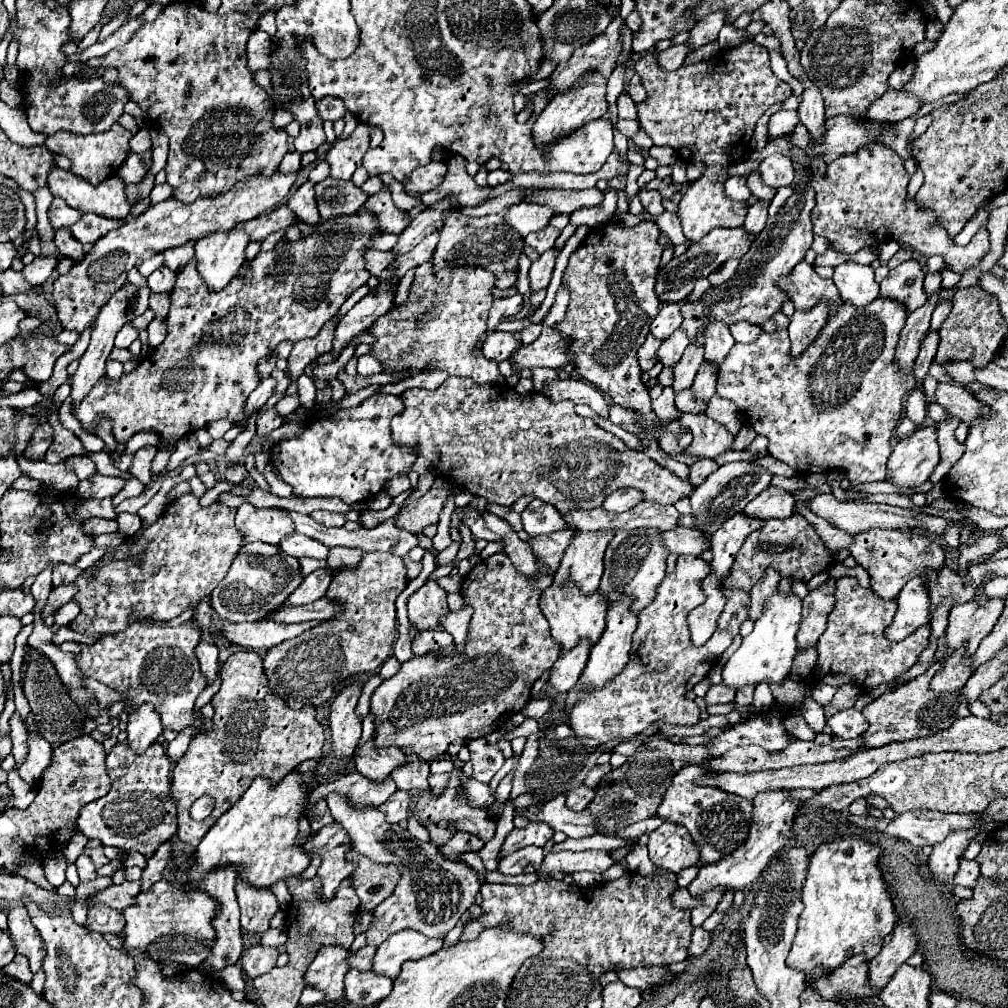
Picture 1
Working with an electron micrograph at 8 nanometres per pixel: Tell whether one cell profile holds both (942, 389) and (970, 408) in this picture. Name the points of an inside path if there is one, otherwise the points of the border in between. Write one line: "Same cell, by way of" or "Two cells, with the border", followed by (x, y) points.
Same cell, by way of (955, 397)

